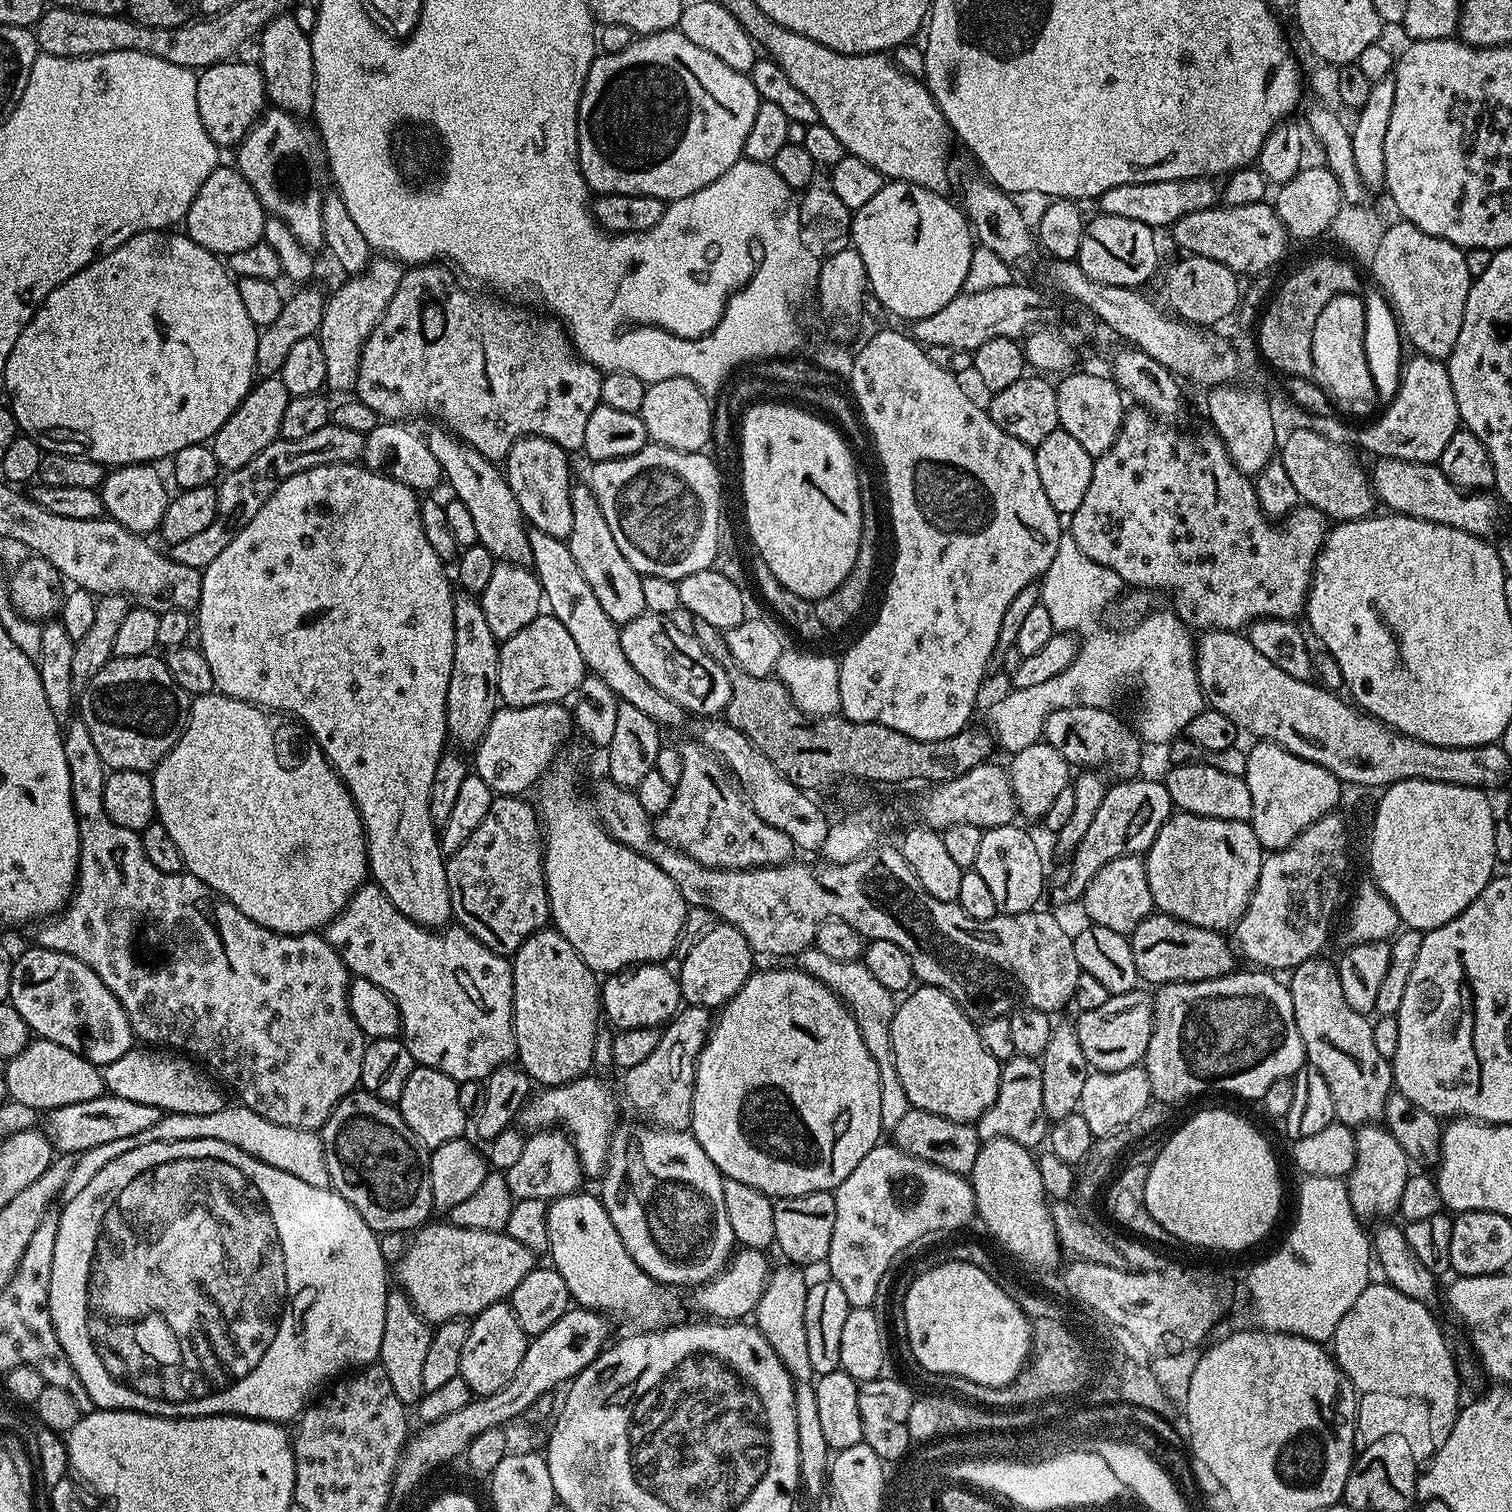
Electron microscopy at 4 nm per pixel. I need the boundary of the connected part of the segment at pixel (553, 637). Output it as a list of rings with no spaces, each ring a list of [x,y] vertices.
[[[550,614],[536,616],[530,626],[518,630],[518,634],[500,644],[496,690],[499,699],[507,707],[521,708],[567,701],[584,675],[584,659],[574,638],[570,638],[566,626],[562,626],[562,622]]]

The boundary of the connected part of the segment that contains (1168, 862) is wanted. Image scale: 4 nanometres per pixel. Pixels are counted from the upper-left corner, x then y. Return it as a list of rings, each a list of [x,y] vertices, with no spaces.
[[[1177,811],[1164,823],[1162,830],[1158,830],[1158,838],[1154,838],[1144,860],[1155,911],[1199,928],[1231,929],[1242,914],[1246,914],[1246,906],[1250,906],[1265,855],[1265,849],[1260,847],[1251,823]]]

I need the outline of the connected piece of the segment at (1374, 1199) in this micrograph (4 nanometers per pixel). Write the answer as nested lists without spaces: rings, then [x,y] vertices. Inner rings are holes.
[[[1380,1122],[1363,1124],[1361,1128],[1355,1129],[1354,1135],[1356,1162],[1346,1177],[1350,1206],[1354,1206],[1354,1214],[1361,1222],[1391,1217],[1388,1215],[1399,1209],[1402,1190],[1410,1175],[1410,1161],[1406,1150],[1398,1146],[1394,1134],[1390,1134],[1388,1127]]]

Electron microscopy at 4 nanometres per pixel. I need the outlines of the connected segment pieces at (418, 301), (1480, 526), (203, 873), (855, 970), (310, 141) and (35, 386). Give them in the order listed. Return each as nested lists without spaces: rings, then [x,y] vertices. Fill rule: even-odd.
[[[429,262],[407,269],[390,302],[390,306],[384,312],[383,318],[374,326],[374,330],[364,339],[364,346],[360,349],[360,369],[356,375],[355,395],[370,410],[374,410],[377,417],[388,422],[404,422],[407,416],[420,416],[425,412],[428,416],[437,416],[443,427],[456,433],[460,439],[466,441],[478,454],[482,454],[487,460],[504,462],[508,459],[508,451],[512,449],[512,443],[522,436],[541,436],[565,450],[583,449],[586,438],[586,422],[590,414],[599,406],[600,402],[600,377],[599,367],[594,364],[585,364],[576,355],[576,349],[572,347],[571,340],[564,330],[563,324],[555,318],[539,320],[528,312],[523,312],[523,307],[512,302],[505,302],[500,298],[488,296],[475,296],[468,288],[463,288],[455,280],[453,269],[440,262]]]
[[[1380,458],[1376,465],[1370,468],[1372,491],[1375,492],[1377,501],[1385,504],[1385,509],[1401,516],[1413,516],[1419,520],[1429,520],[1435,524],[1449,524],[1458,530],[1466,530],[1466,534],[1474,534],[1485,538],[1492,538],[1496,532],[1496,523],[1500,520],[1500,508],[1502,504],[1495,495],[1484,490],[1465,490],[1459,488],[1436,464],[1423,464],[1422,462],[1410,462],[1409,460],[1389,460]]]
[[[209,694],[195,697],[188,710],[188,725],[184,728],[182,738],[178,738],[176,745],[160,759],[151,773],[151,778],[156,820],[166,826],[170,838],[174,838],[188,875],[197,876],[207,888],[230,901],[238,910],[242,910],[242,914],[246,914],[246,918],[258,922],[263,928],[287,936],[301,936],[304,932],[323,929],[348,905],[348,899],[358,891],[369,875],[368,843],[354,798],[347,786],[340,781],[340,775],[335,768],[324,757],[324,751],[295,719],[273,714],[229,696]]]
[[[813,946],[800,953],[798,964],[803,971],[818,978],[818,982],[822,982],[831,992],[835,992],[848,1005],[849,1012],[856,1017],[856,1025],[860,1027],[862,1042],[866,1042],[866,1050],[870,1050],[870,1058],[874,1058],[874,1062],[878,1062],[878,1078],[882,1090],[881,1129],[891,1130],[894,1126],[898,1126],[898,1121],[907,1114],[910,1105],[906,1098],[906,1090],[902,1090],[902,1082],[898,1078],[890,1038],[892,1016],[896,1012],[898,1003],[897,997],[882,986],[882,982],[878,982],[878,978],[874,978],[874,974],[870,974],[863,959],[837,962],[835,958],[822,954],[822,950]]]
[[[269,107],[235,149],[234,164],[246,182],[250,182],[265,213],[288,224],[290,232],[304,248],[315,250],[324,242],[322,202],[326,195],[326,157],[313,129],[309,125],[308,128],[291,112]]]
[[[172,230],[140,232],[130,237],[122,246],[97,258],[93,264],[86,265],[78,274],[58,285],[40,303],[32,315],[32,320],[22,330],[22,334],[18,334],[18,342],[14,342],[14,350],[10,350],[6,370],[2,373],[4,388],[8,391],[7,403],[10,405],[12,417],[16,420],[17,429],[30,437],[45,453],[81,456],[105,466],[167,461],[186,446],[211,441],[216,435],[216,429],[223,426],[230,414],[234,414],[236,407],[251,390],[253,381],[258,376],[258,329],[254,322],[250,322],[246,306],[242,306],[236,280],[228,271],[225,261],[216,253],[198,246],[198,242],[194,242],[186,234],[175,236],[174,233]]]

